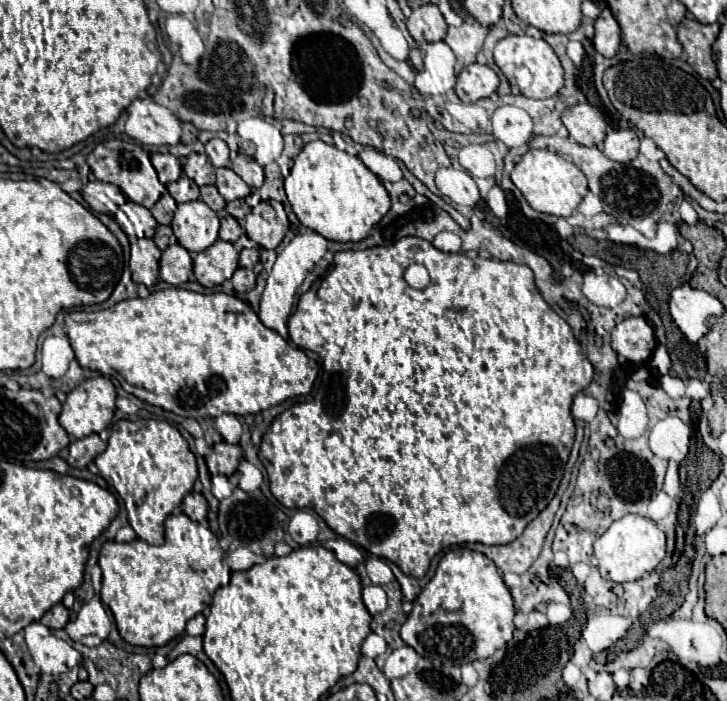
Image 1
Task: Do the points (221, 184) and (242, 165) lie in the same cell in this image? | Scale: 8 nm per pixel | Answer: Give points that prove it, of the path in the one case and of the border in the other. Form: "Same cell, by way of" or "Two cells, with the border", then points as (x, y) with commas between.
Two cells, with the border (231, 168), (253, 191)

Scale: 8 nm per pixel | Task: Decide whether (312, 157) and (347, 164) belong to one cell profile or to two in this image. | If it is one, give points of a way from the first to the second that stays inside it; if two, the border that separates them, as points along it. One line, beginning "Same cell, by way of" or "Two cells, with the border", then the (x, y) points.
Same cell, by way of (322, 159), (342, 171)

